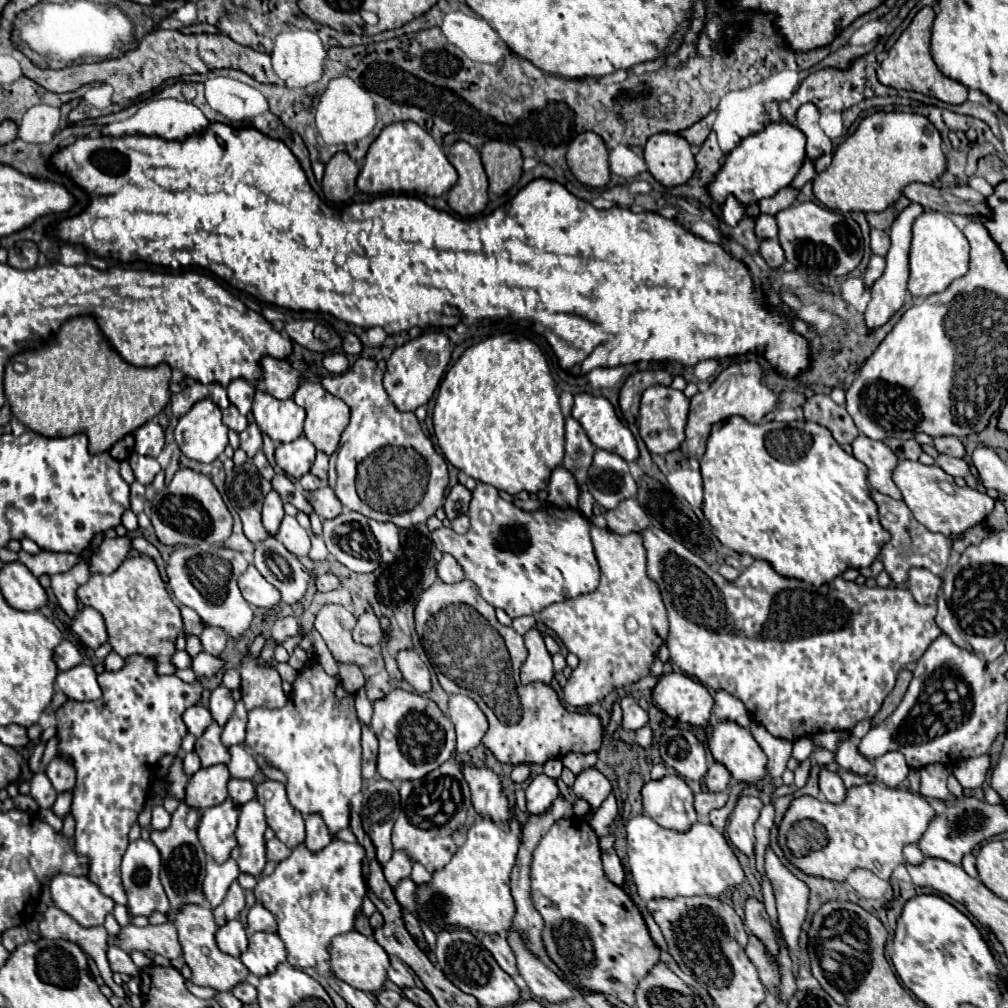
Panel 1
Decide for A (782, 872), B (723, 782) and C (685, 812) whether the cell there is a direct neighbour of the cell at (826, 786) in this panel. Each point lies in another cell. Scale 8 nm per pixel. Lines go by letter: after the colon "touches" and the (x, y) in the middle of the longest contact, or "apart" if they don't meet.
A: apart
B: apart
C: apart

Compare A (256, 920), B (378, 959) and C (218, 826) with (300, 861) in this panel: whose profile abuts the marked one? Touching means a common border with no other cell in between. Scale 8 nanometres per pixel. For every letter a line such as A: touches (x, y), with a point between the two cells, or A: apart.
A: touches (271, 913)
B: touches (331, 942)
C: apart

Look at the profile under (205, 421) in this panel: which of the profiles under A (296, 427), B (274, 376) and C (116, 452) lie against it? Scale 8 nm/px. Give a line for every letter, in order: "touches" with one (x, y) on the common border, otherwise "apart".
A: apart
B: apart
C: apart

